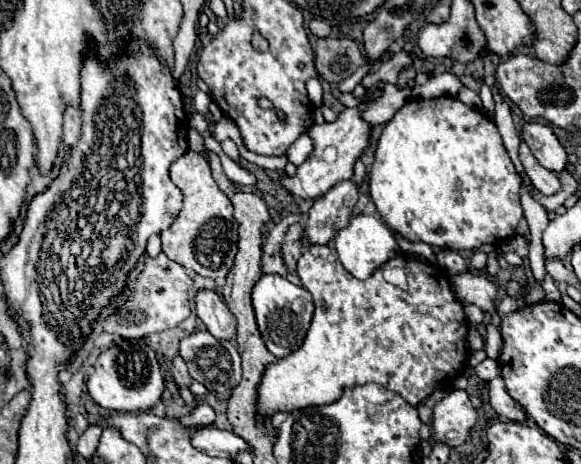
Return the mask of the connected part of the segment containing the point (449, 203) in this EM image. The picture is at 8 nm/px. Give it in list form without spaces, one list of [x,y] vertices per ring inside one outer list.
[[[444,97],[430,103],[410,99],[404,103],[380,135],[368,177],[370,197],[380,217],[394,233],[408,241],[424,241],[432,247],[454,251],[478,249],[486,243],[498,245],[512,237],[522,219],[518,199],[522,179],[510,161],[498,127],[478,109],[466,107],[456,97]]]

